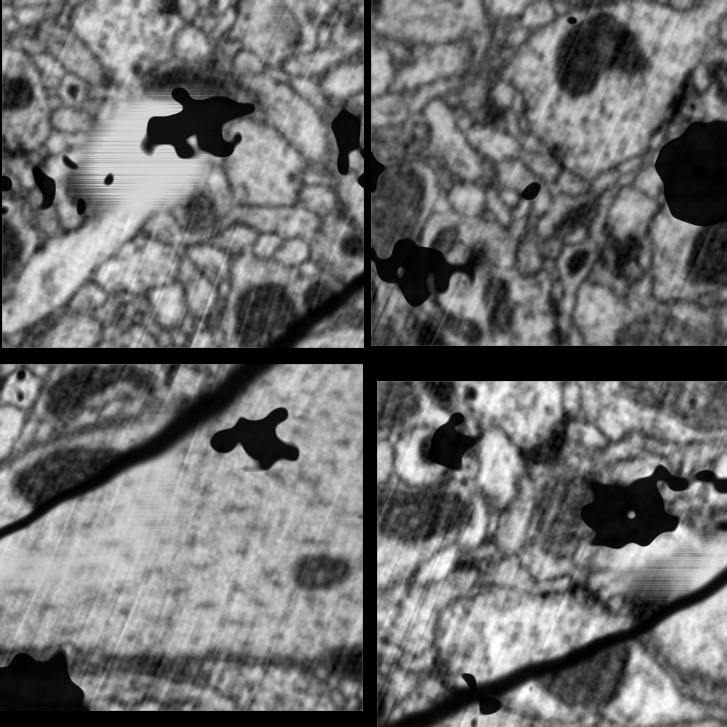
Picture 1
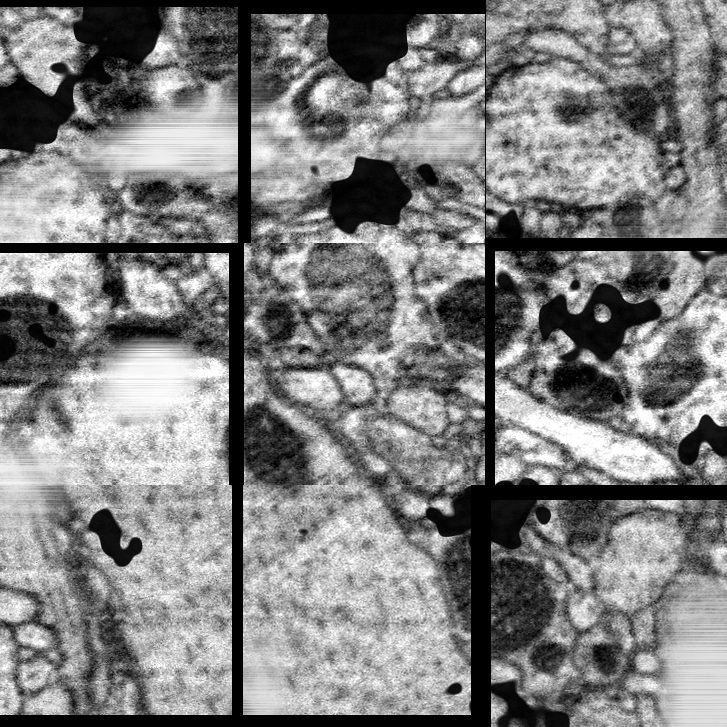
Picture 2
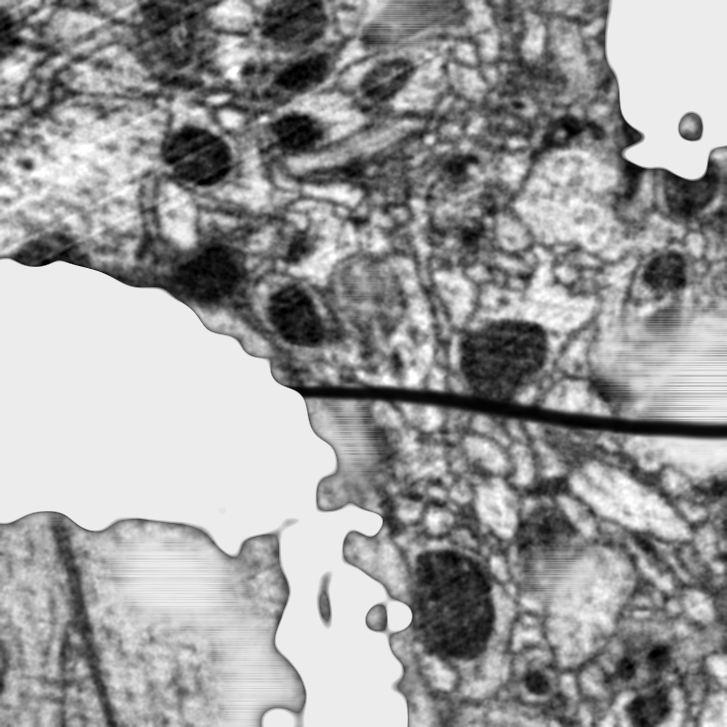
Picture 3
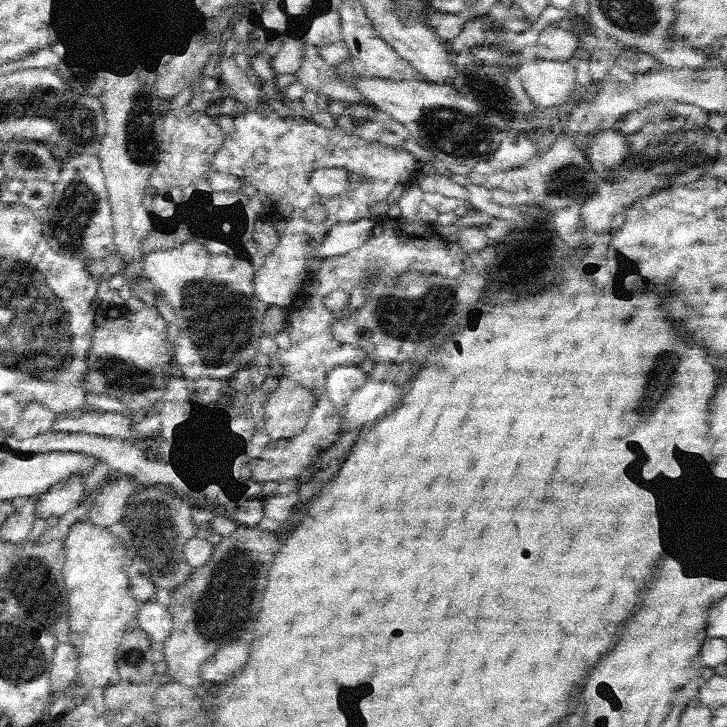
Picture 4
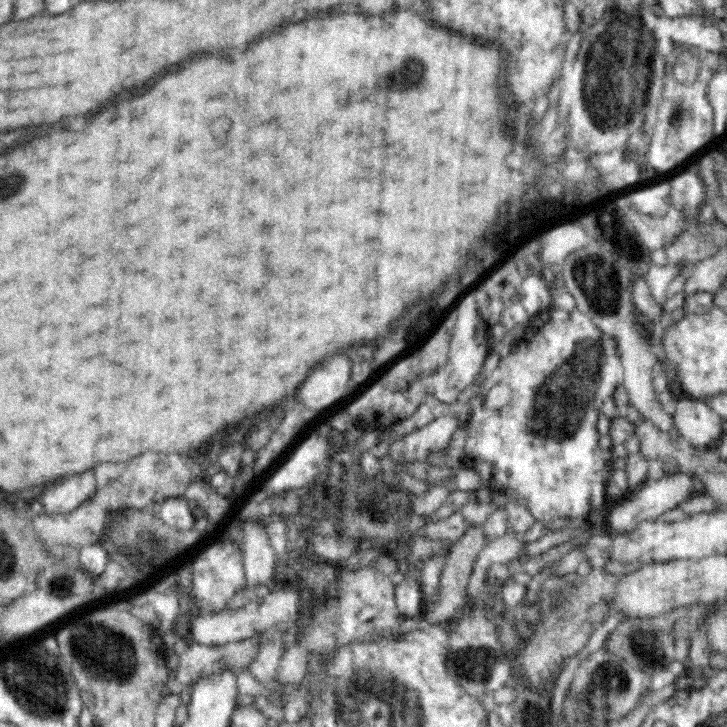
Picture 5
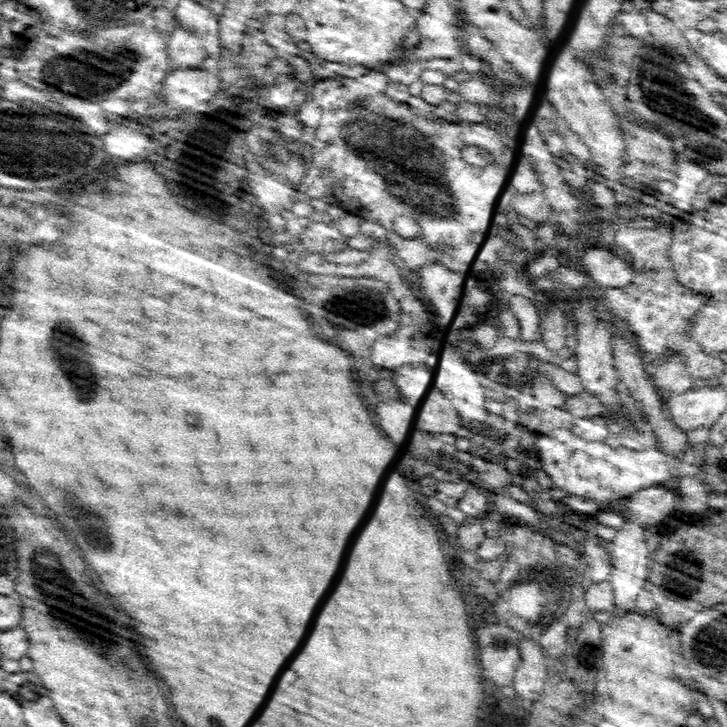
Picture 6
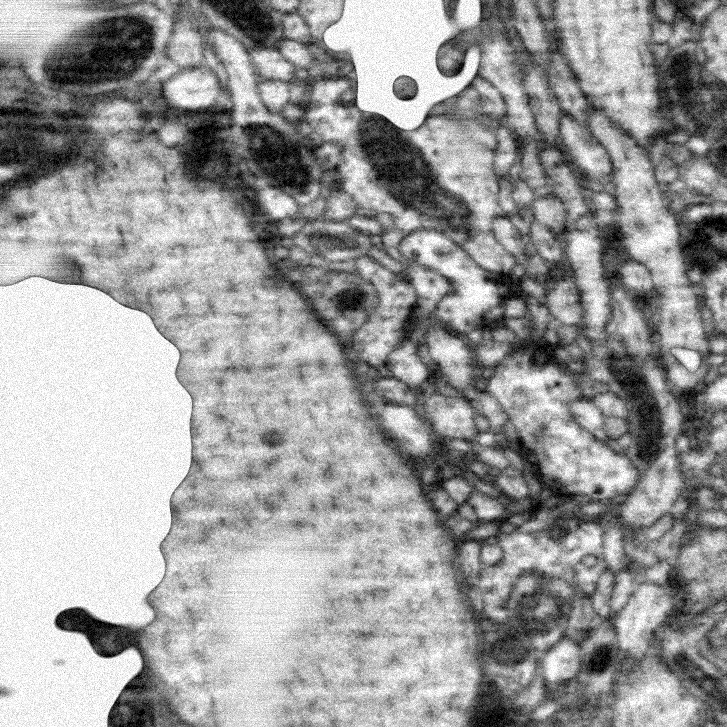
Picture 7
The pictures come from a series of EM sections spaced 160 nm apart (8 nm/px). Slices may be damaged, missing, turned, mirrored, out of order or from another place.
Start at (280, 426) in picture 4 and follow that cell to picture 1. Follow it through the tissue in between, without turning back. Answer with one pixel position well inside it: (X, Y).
(73, 335)

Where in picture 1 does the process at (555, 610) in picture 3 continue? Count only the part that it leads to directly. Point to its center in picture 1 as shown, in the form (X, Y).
(264, 167)

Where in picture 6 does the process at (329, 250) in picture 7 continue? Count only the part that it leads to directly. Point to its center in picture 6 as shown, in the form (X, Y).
(321, 237)

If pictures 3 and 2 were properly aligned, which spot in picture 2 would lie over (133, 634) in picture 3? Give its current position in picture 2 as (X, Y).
(181, 669)

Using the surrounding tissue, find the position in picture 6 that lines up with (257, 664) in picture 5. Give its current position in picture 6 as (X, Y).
(675, 429)

